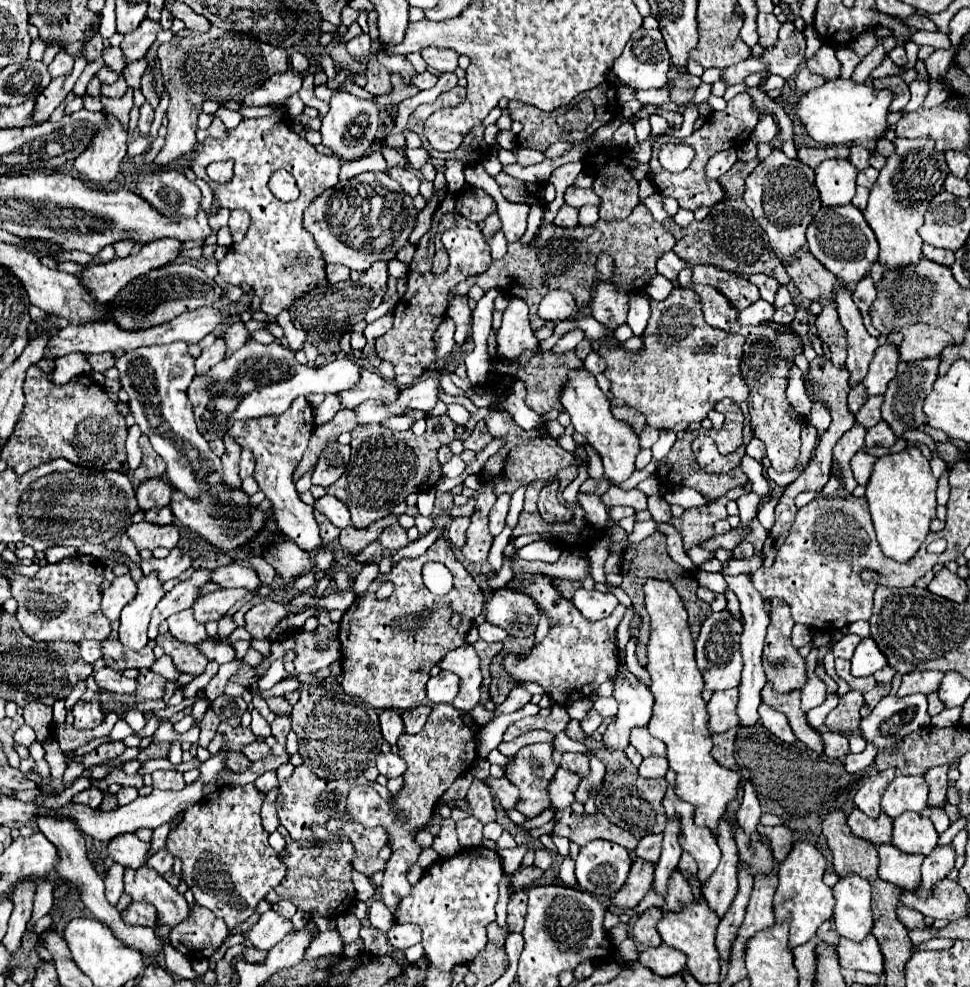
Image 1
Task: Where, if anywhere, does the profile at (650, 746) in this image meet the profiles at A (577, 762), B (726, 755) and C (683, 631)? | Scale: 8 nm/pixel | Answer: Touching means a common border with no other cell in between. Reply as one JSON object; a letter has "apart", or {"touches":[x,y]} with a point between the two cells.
{"A":"apart","B":"apart","C":{"touches":[657,739]}}

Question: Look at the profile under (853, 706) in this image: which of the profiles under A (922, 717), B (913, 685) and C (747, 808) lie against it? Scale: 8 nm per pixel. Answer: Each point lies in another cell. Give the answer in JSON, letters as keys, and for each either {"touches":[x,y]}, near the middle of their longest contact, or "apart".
{"A":{"touches":[858,726]},"B":"apart","C":"apart"}

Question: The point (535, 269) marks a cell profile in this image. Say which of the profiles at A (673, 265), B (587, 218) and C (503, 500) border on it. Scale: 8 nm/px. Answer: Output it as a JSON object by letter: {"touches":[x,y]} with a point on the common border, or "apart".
{"A":{"touches":[657,259]},"B":{"touches":[589,225]},"C":"apart"}

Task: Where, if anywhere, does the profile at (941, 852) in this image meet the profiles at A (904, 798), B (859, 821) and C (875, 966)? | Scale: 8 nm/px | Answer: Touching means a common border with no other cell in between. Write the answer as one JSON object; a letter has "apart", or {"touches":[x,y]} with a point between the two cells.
{"A":"apart","B":"apart","C":"apart"}

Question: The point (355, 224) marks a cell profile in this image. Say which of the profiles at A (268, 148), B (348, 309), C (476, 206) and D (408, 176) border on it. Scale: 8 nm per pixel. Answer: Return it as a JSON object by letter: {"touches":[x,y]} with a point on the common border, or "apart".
{"A":{"touches":[308,231]},"B":{"touches":[374,263]},"C":"apart","D":{"touches":[399,185]}}

